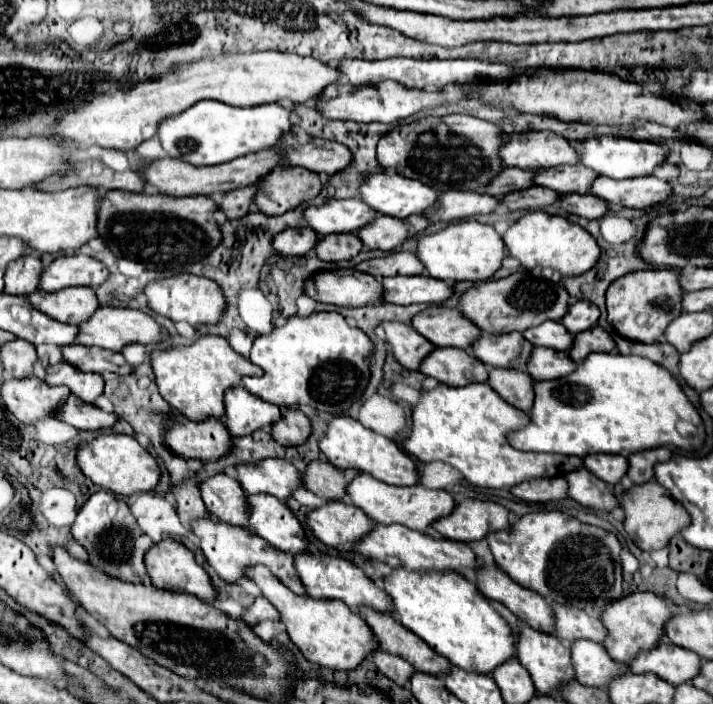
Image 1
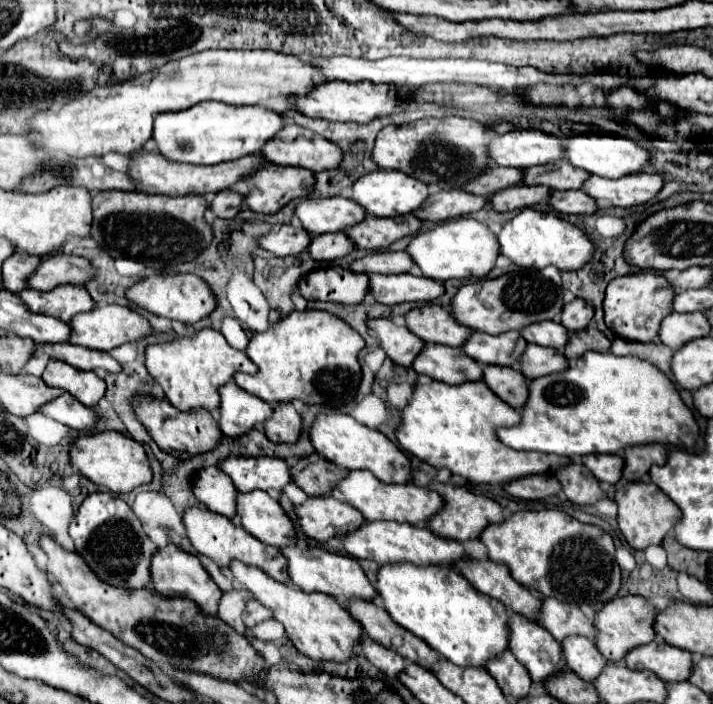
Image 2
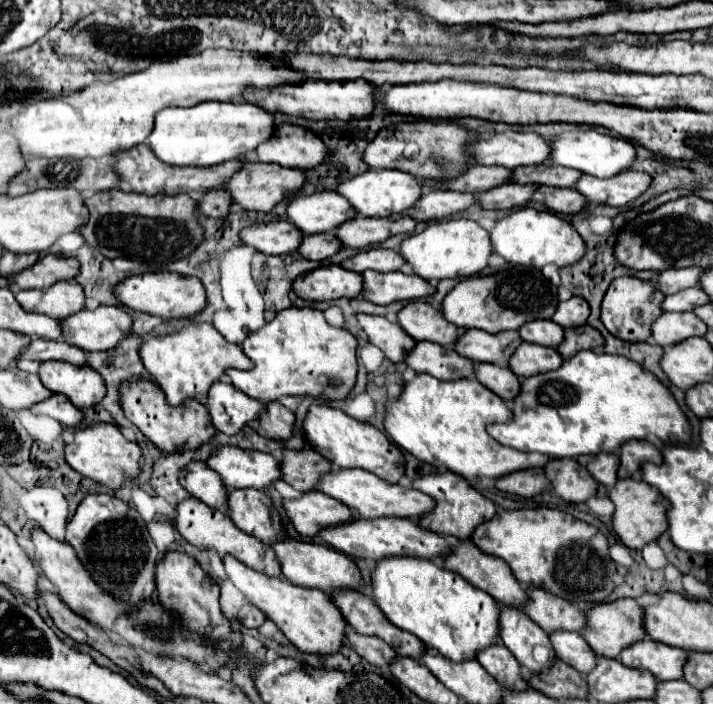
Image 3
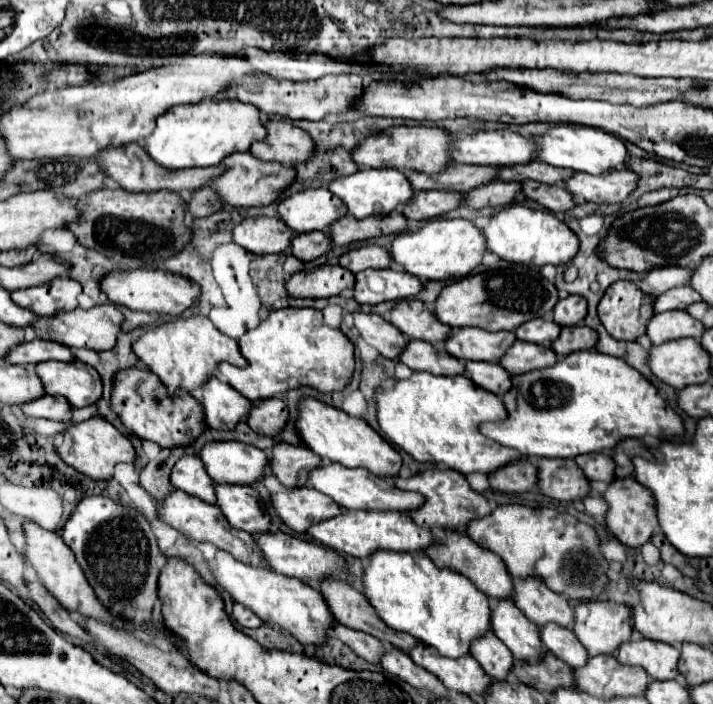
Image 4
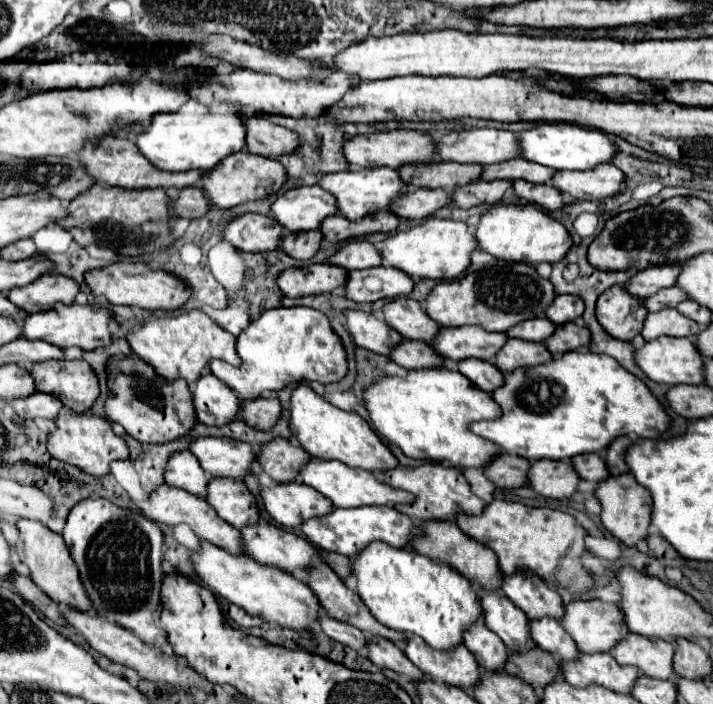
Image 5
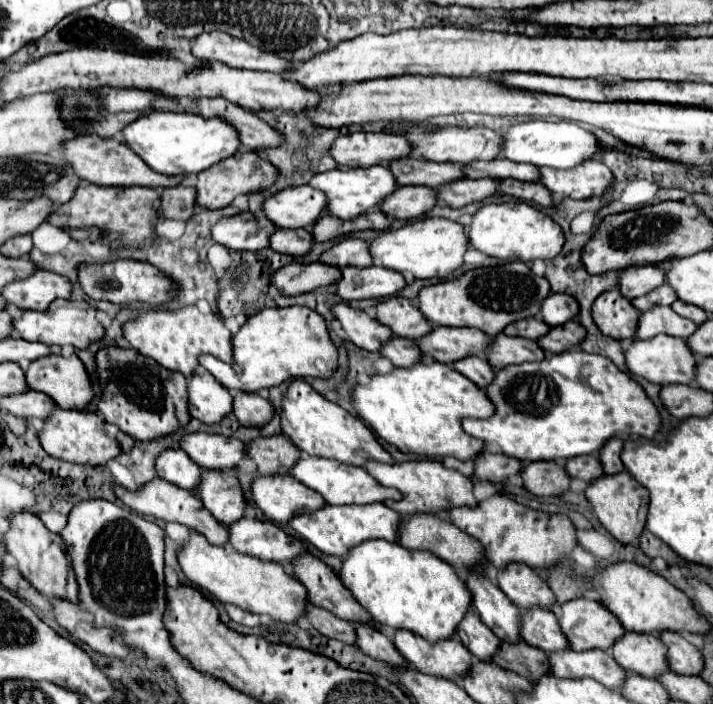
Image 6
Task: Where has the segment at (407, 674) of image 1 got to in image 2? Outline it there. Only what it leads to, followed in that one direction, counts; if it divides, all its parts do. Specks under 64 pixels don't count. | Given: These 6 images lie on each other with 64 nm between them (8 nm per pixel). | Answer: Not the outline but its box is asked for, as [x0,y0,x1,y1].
[362,638,406,678]

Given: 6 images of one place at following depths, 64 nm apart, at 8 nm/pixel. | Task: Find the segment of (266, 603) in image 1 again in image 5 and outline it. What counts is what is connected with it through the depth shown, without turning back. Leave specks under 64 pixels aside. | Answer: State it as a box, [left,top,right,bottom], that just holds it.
[230,606,262,628]

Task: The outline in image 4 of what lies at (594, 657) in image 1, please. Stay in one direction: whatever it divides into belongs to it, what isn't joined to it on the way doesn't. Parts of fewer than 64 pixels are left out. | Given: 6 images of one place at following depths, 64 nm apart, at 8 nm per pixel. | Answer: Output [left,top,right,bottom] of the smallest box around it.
[540,624,588,668]

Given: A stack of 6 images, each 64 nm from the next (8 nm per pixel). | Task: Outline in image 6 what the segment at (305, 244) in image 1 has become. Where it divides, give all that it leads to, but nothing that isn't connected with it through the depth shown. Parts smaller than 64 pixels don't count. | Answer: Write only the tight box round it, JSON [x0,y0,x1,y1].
[212,212,276,250]

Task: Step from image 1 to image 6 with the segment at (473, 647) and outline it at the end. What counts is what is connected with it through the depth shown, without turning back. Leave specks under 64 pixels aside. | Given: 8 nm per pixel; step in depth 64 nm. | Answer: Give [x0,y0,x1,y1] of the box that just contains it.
[342,540,472,644]

